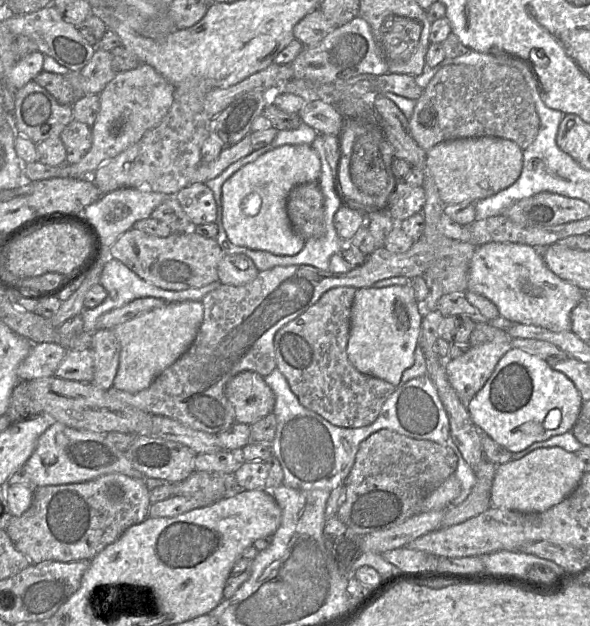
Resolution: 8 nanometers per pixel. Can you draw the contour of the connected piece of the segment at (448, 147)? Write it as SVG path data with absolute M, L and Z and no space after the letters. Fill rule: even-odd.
M491 136L441 142L426 151L429 169L443 203L476 203L514 184L523 168L523 149L514 141Z

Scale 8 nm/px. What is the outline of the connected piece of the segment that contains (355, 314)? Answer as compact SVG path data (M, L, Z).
M411 283L356 289L347 344L351 364L363 374L385 380L395 387L401 385L403 372L414 363L423 310Z

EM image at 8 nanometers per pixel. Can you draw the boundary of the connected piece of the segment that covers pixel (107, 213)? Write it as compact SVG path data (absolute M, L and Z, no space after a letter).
M120 188L102 196L87 206L83 213L99 232L105 249L108 248L139 220L151 217L157 206L168 199L168 195L149 189Z

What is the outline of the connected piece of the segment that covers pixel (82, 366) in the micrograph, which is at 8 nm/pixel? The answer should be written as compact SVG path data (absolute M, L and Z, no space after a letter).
M91 348L68 350L55 371L55 376L79 382L91 382L94 377L95 359Z

